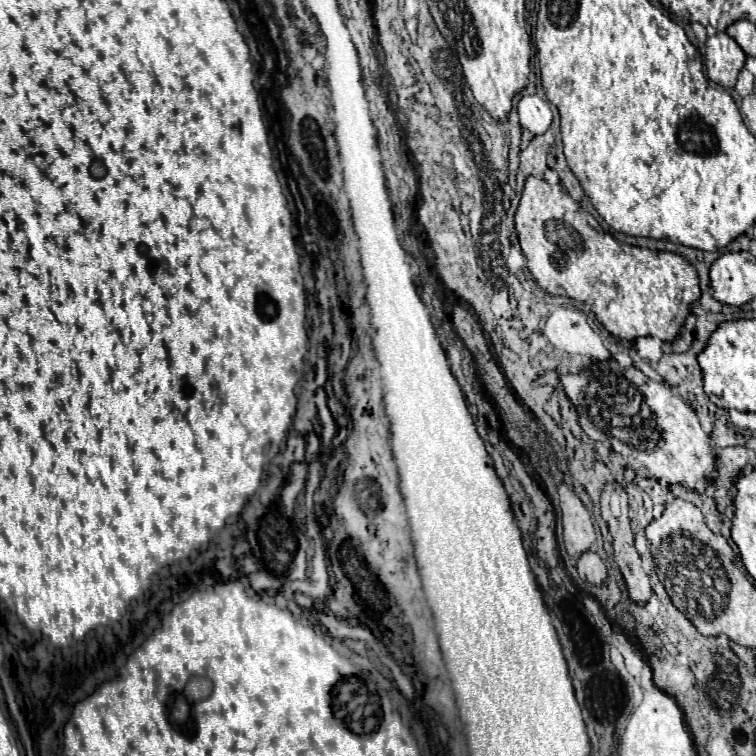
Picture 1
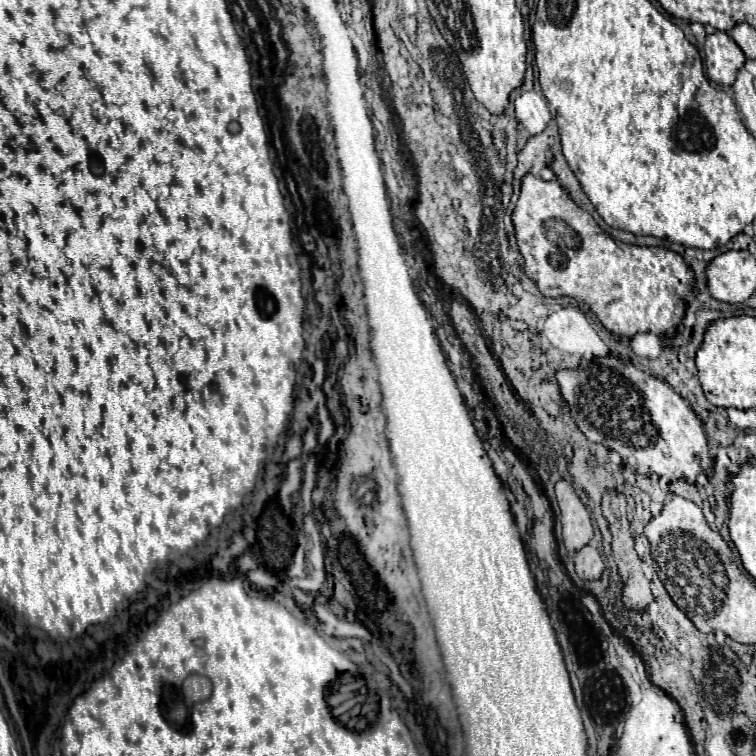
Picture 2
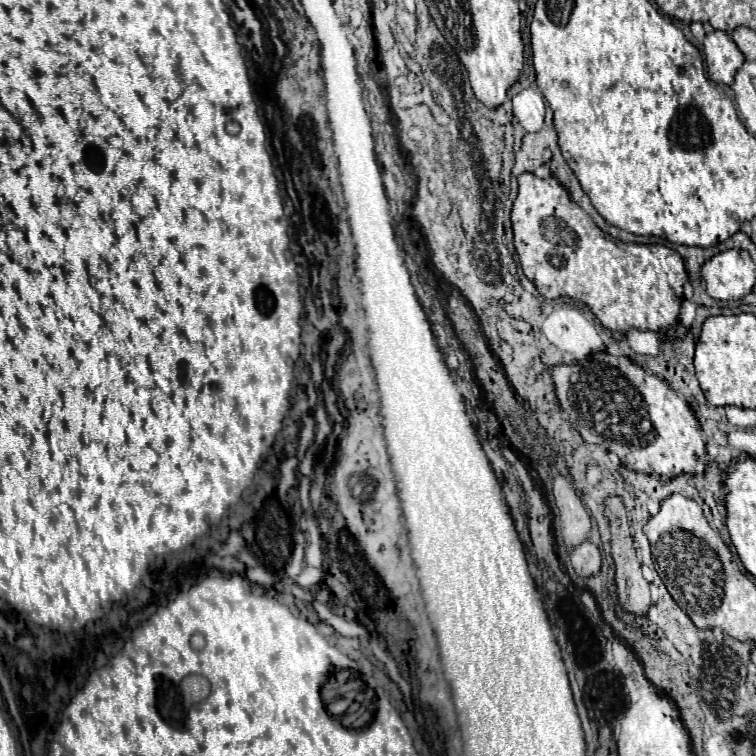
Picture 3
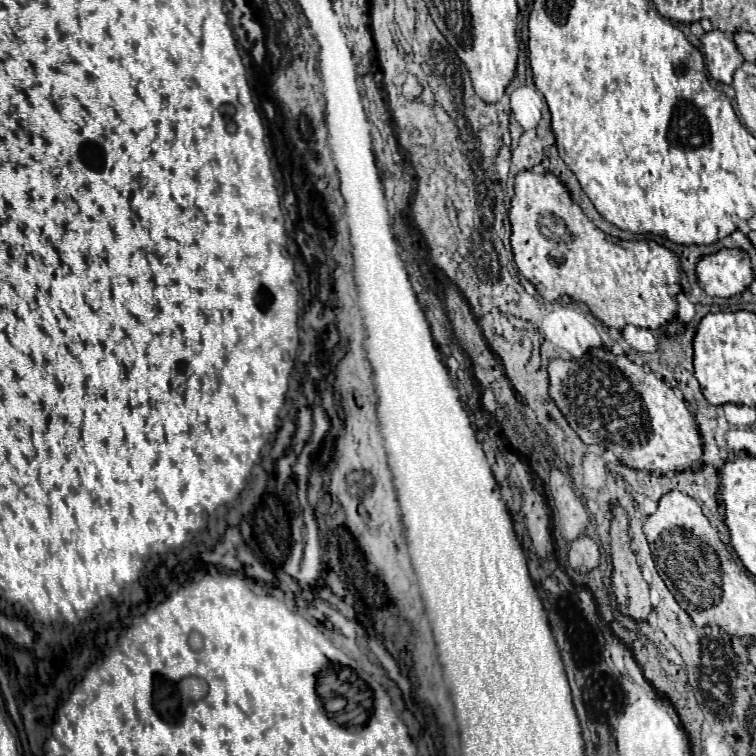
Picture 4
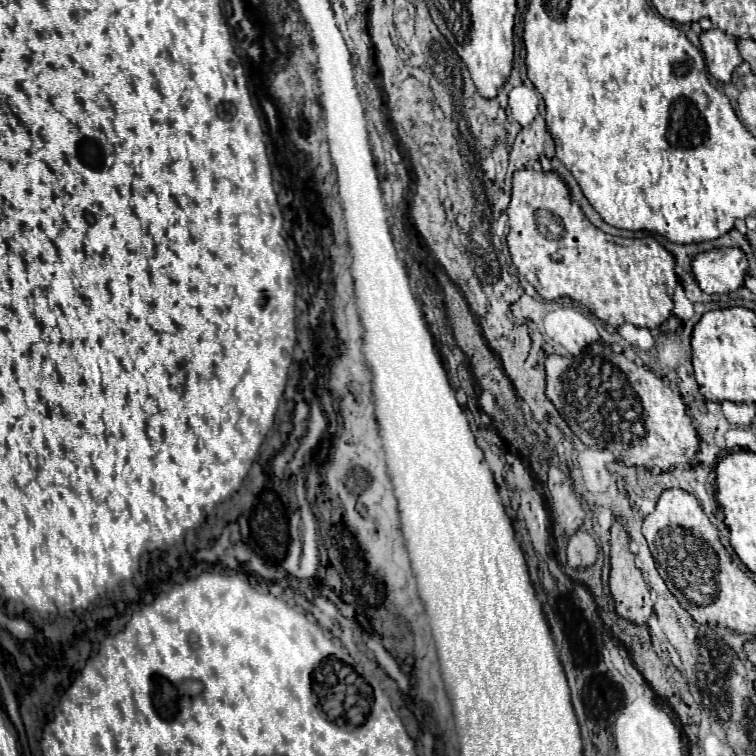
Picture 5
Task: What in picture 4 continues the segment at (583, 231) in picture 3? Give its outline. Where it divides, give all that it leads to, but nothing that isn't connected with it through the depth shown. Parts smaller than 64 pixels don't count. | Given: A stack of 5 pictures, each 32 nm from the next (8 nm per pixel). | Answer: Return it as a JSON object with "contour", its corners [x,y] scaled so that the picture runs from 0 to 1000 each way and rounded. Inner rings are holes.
{"contour":[[[693,225],[683,230],[672,288],[677,299],[675,325],[680,347],[688,362],[706,376],[720,397],[735,397],[738,392],[751,389],[757,397],[772,399],[799,431],[815,437],[823,437],[828,429],[868,437],[894,418],[894,389],[902,384],[897,339],[865,317],[825,317],[825,323],[820,323],[807,315],[780,294],[765,270],[757,267],[749,246],[730,228],[709,230]]]}

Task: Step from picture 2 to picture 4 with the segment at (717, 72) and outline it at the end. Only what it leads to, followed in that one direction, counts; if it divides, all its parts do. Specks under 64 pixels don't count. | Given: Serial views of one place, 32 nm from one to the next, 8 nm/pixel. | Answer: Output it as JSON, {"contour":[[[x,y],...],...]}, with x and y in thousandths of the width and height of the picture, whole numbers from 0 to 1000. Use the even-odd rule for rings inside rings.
{"contour":[[[939,40],[929,50],[929,69],[931,69],[931,82],[939,95],[939,101],[947,108],[955,111],[968,111],[971,93],[981,87],[984,77],[976,69],[971,50],[960,48],[955,40]]]}

